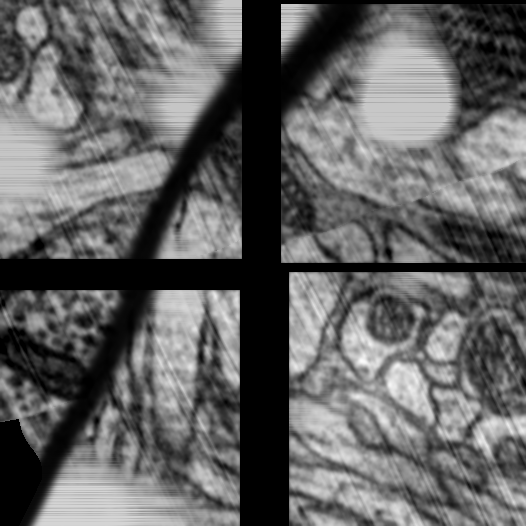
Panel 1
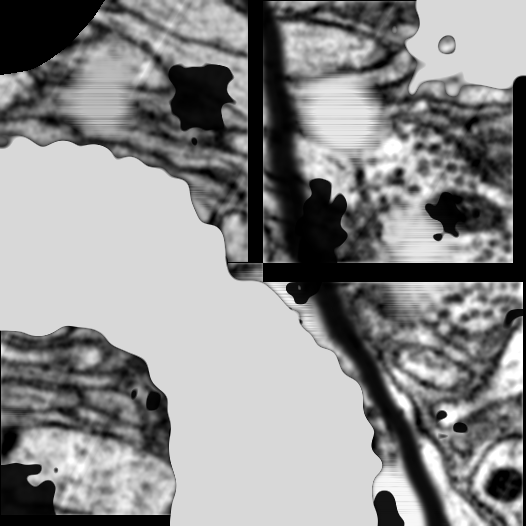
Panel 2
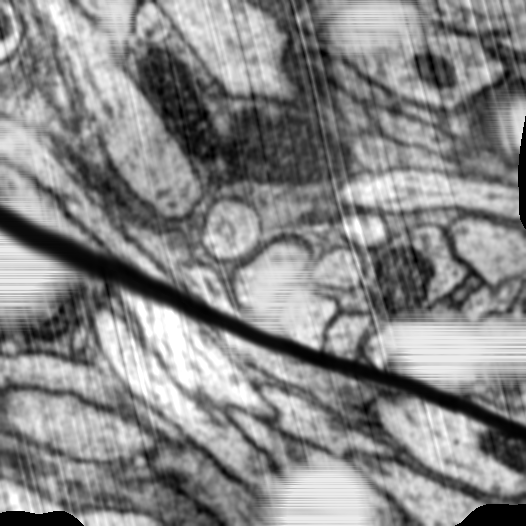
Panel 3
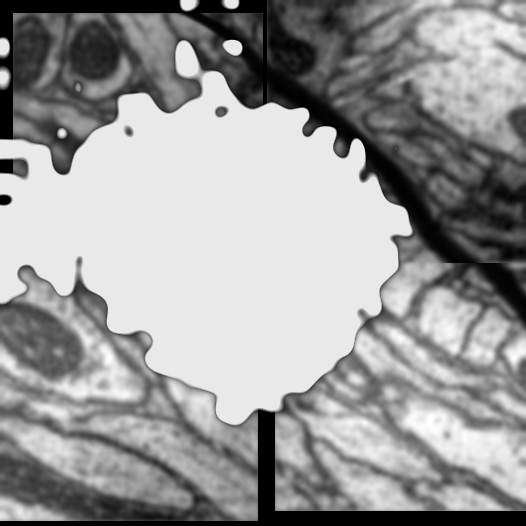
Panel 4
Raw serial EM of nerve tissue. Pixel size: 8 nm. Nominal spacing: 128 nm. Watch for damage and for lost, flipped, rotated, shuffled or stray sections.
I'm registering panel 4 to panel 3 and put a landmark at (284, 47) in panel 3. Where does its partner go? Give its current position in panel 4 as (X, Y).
(384, 109)

